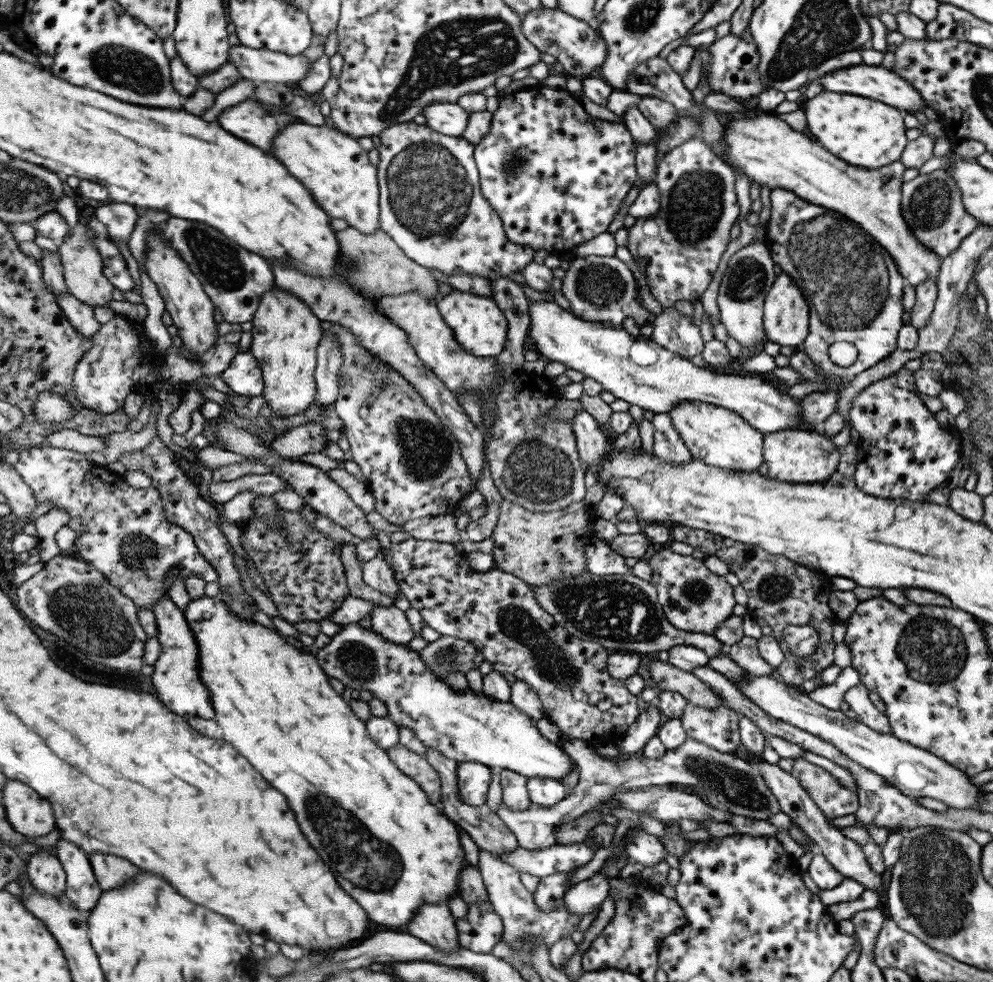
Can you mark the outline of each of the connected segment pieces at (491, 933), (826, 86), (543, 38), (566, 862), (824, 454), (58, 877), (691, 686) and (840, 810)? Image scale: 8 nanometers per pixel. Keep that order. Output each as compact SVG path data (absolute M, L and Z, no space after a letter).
M487 900L467 906L466 915L455 918L460 948L487 954L502 936L502 921Z
M861 62L857 66L849 66L849 68L840 68L839 70L828 72L817 79L819 84L823 86L822 90L867 96L871 100L879 100L879 102L883 102L887 106L892 106L903 114L912 110L921 111L924 104L920 94L904 78L881 65L865 65Z
M544 8L529 11L521 19L522 33L540 53L556 58L568 76L580 78L592 76L606 61L608 50L599 31L591 29L586 22L577 20L557 8Z
M583 842L573 844L555 844L541 850L525 850L518 846L511 852L498 857L511 865L517 872L528 872L533 876L543 877L556 872L569 872L585 866L593 851Z
M787 429L768 433L762 438L762 459L767 466L767 477L779 482L807 485L808 483L817 483L825 481L827 477L836 472L836 466L840 453L835 451L835 446L829 440L829 437L823 433L811 430Z
M44 847L39 854L33 854L27 861L28 877L42 894L62 896L67 890L68 874L58 856Z
M653 661L649 667L650 676L655 686L663 690L678 693L685 698L686 703L695 704L707 710L720 705L719 698L701 680L695 678L692 672L679 670L669 663Z
M801 758L793 760L788 772L828 820L854 814L858 796L823 768Z

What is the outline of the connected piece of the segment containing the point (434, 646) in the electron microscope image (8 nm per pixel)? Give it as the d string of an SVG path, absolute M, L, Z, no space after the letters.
M447 635L427 643L420 653L426 660L428 670L444 681L448 670L455 669L465 674L468 670L476 669L484 659L469 641Z

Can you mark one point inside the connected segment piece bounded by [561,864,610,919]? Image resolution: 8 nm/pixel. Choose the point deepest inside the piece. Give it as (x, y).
(585, 896)

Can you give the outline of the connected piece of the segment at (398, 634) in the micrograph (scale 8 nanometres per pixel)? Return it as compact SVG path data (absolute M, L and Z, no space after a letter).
M374 604L371 614L371 628L394 643L411 642L415 638L415 631L407 613L397 606L381 606Z

